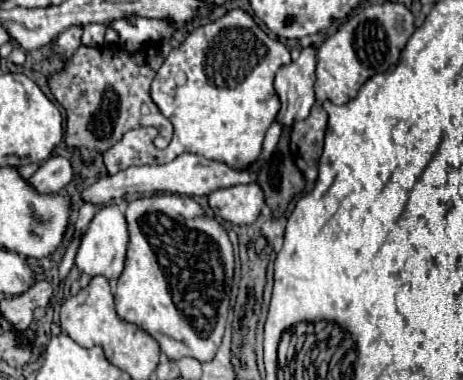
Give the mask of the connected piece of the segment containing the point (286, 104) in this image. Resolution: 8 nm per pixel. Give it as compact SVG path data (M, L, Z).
M305 46L297 60L283 66L275 76L275 92L281 100L277 124L291 128L295 122L305 120L315 102L315 48Z

